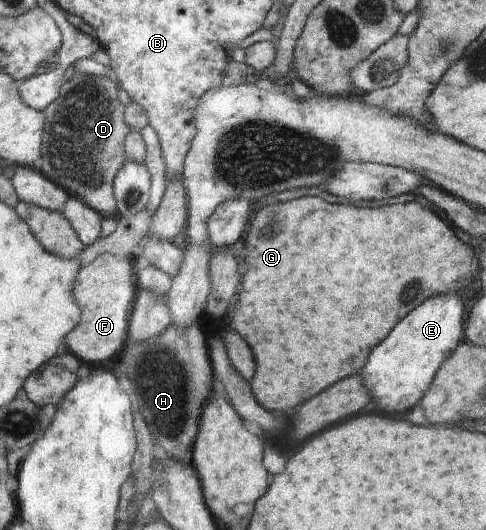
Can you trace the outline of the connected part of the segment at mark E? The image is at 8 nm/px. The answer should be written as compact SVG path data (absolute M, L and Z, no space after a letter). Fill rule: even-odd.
M458 289L450 295L426 299L418 311L410 311L410 315L394 327L394 335L390 335L386 343L374 347L374 355L370 355L370 363L366 363L360 375L382 409L392 413L412 410L428 393L442 363L451 357L458 343L464 341L462 319L464 307L468 307L466 293L468 289Z

